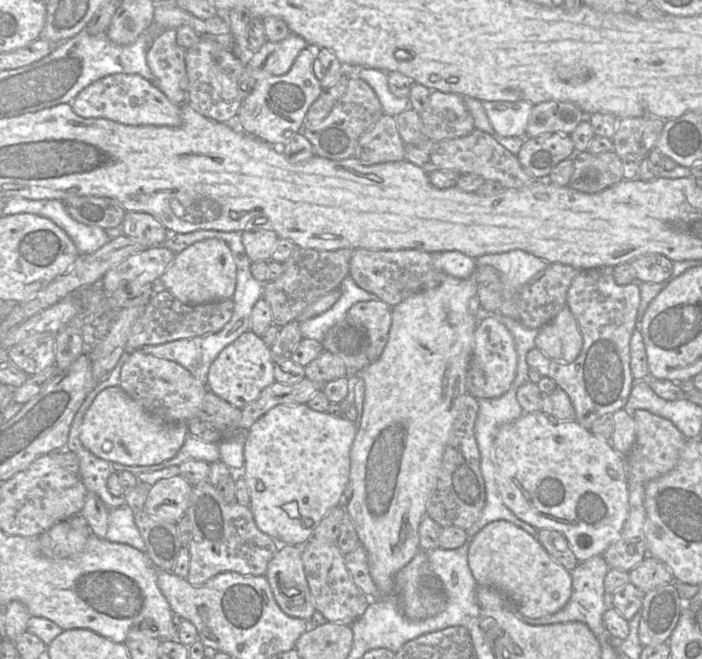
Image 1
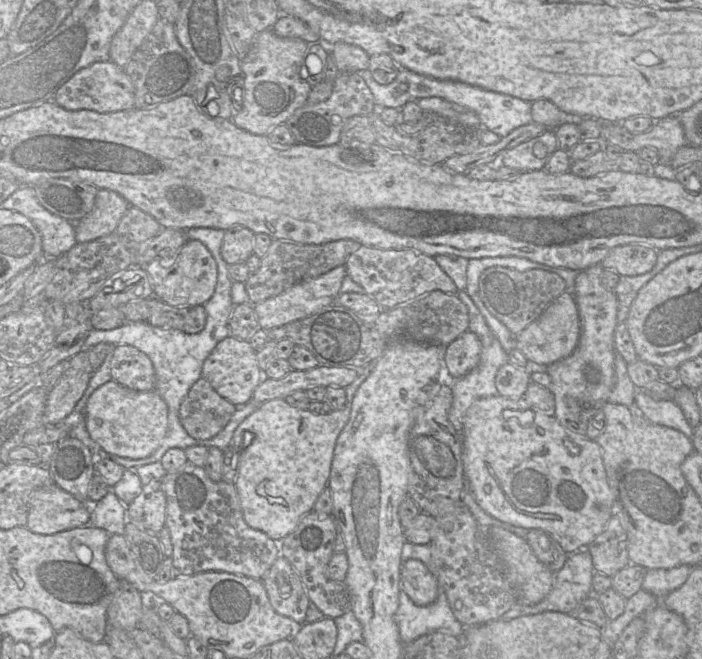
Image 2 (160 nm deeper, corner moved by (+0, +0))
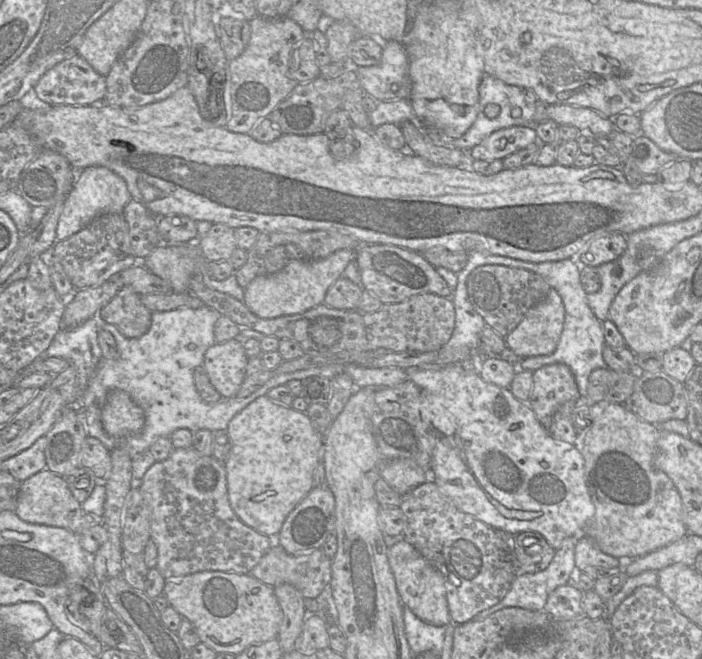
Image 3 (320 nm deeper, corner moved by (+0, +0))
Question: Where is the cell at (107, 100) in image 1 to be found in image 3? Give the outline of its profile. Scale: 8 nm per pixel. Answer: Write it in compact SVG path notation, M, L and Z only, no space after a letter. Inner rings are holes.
M80 55L65 59L46 71L34 87L36 96L50 105L91 105L104 100L105 76L96 72Z

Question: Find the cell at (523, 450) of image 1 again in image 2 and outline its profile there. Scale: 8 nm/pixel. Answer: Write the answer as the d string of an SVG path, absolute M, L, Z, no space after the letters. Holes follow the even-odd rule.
M502 395L483 397L475 400L468 408L465 418L462 437L462 461L467 485L473 493L476 503L493 518L526 529L540 529L550 534L567 554L572 554L580 549L586 549L600 533L606 528L613 514L615 498L610 489L599 444L586 435L569 431L562 426L554 416L546 415L541 410L533 407L523 398L513 400ZM566 442L572 442L580 448L580 452L573 455L566 447Z

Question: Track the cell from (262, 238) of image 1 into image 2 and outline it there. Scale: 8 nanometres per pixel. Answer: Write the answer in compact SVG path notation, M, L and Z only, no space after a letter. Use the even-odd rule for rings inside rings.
M244 226L224 231L221 256L228 264L244 263L253 254L255 233Z

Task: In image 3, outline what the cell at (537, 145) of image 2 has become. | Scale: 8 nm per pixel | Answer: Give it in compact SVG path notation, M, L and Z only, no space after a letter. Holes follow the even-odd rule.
M513 126L491 133L474 146L469 154L474 160L503 160L533 143L539 143L534 127Z

